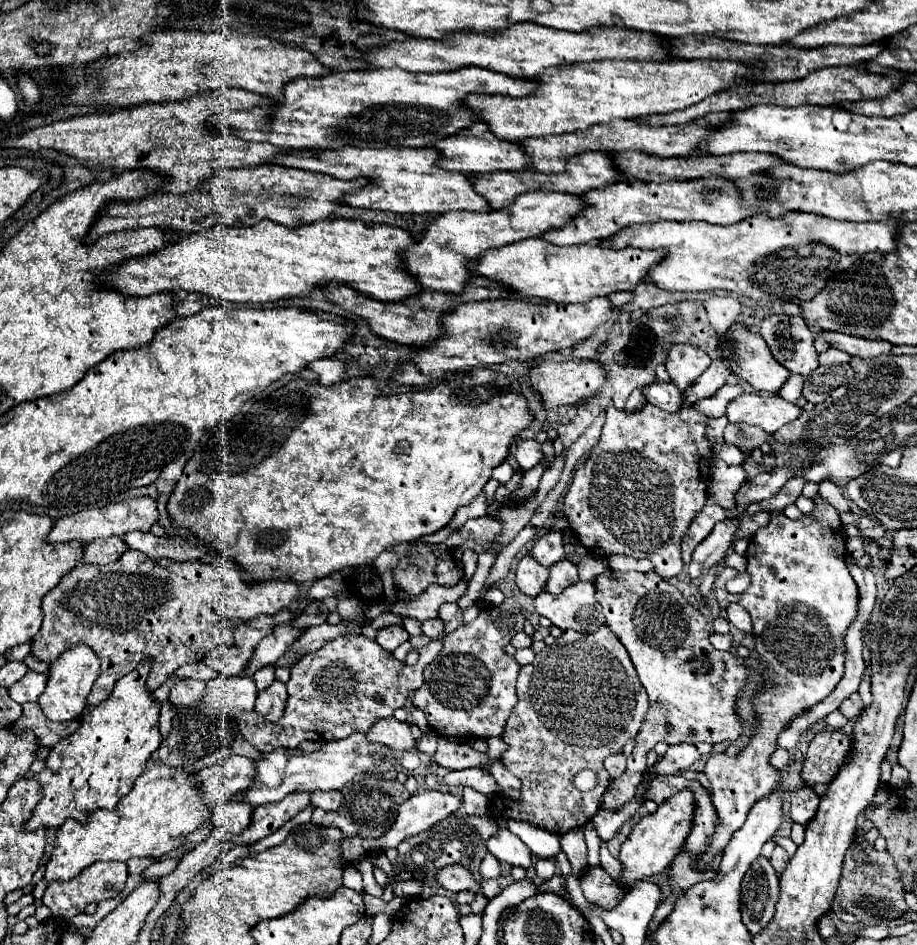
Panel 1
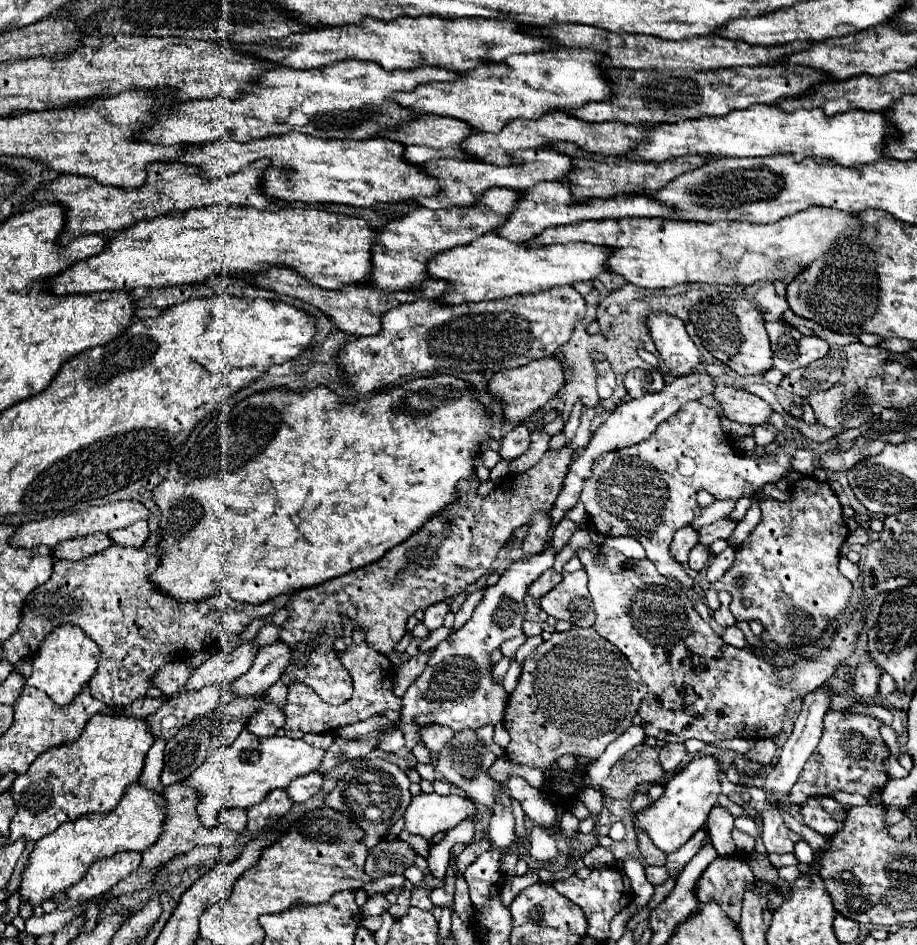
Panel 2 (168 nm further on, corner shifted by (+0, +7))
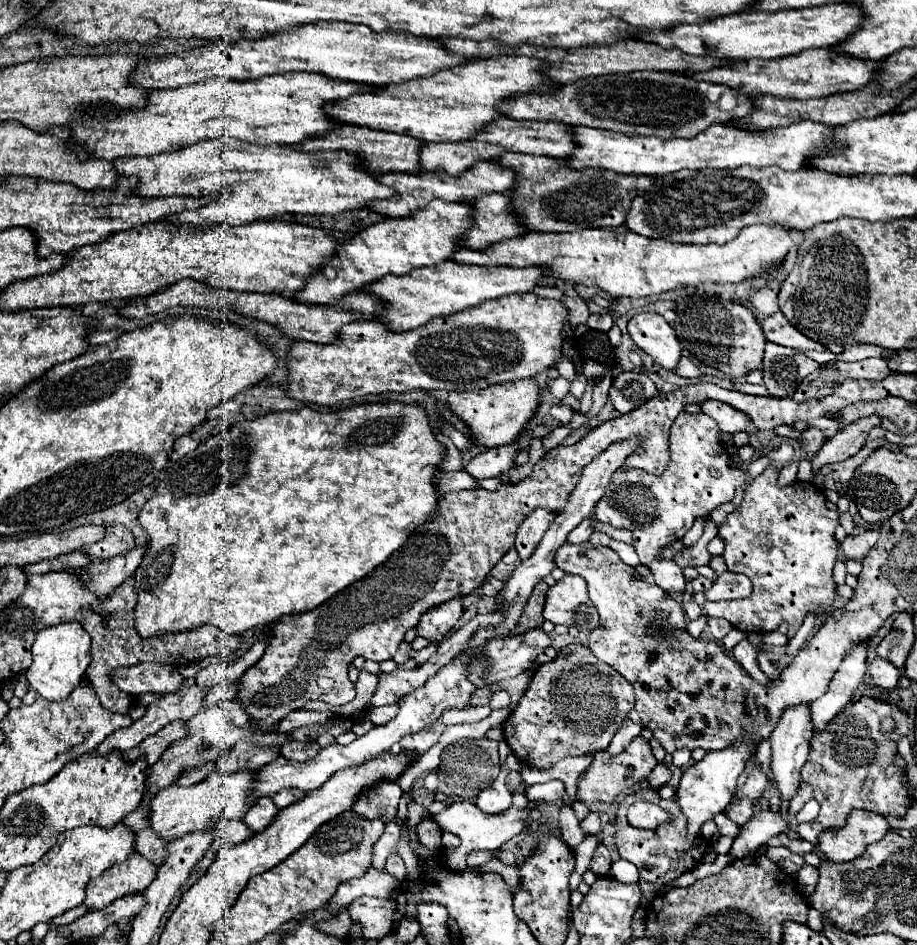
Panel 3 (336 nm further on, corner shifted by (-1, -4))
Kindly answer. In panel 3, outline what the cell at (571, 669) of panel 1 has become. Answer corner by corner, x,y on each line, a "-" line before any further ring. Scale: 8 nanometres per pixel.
576,643
572,645
572,649
560,649
554,661
542,663
536,669
524,697
520,699
512,715
504,721
504,739
510,745
512,753
524,765
548,769
568,755
588,755
604,751
612,741
614,733
622,727
624,719
628,719
628,713
632,709
634,709
632,685
616,669
596,659
588,647

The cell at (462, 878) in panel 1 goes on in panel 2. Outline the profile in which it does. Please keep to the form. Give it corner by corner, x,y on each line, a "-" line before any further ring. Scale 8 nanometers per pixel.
487,838
475,840
475,842
467,844
465,850
457,856
457,870
459,870
459,872
465,872
465,868
467,868
477,856
481,856
483,852
487,852
491,846
493,846
493,844
491,844

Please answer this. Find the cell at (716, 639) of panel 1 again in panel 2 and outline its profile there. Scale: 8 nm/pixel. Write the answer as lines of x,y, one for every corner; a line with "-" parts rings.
729,626
725,628
725,634
723,634
723,640
735,648
745,648
747,642
745,642
745,636
743,632
737,628
737,626

